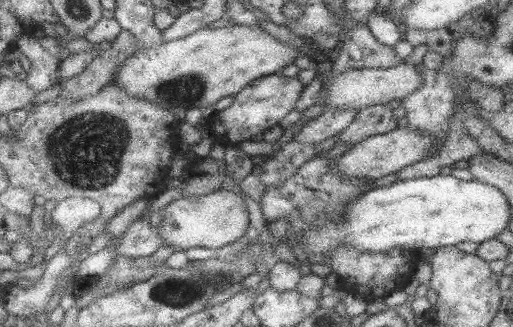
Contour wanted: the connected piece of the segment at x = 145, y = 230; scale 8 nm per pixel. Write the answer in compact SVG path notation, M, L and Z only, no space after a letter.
M138 217L122 234L115 256L131 258L152 255L163 244L159 229L151 226L146 217Z

